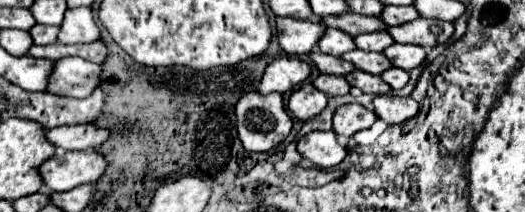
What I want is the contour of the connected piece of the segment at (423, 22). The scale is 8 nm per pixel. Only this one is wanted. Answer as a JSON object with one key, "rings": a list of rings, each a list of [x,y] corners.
{"rings":[[[417,19],[405,25],[397,25],[387,29],[389,35],[397,43],[413,43],[421,47],[435,47],[439,43],[447,43],[455,31],[453,23],[439,19]]]}

